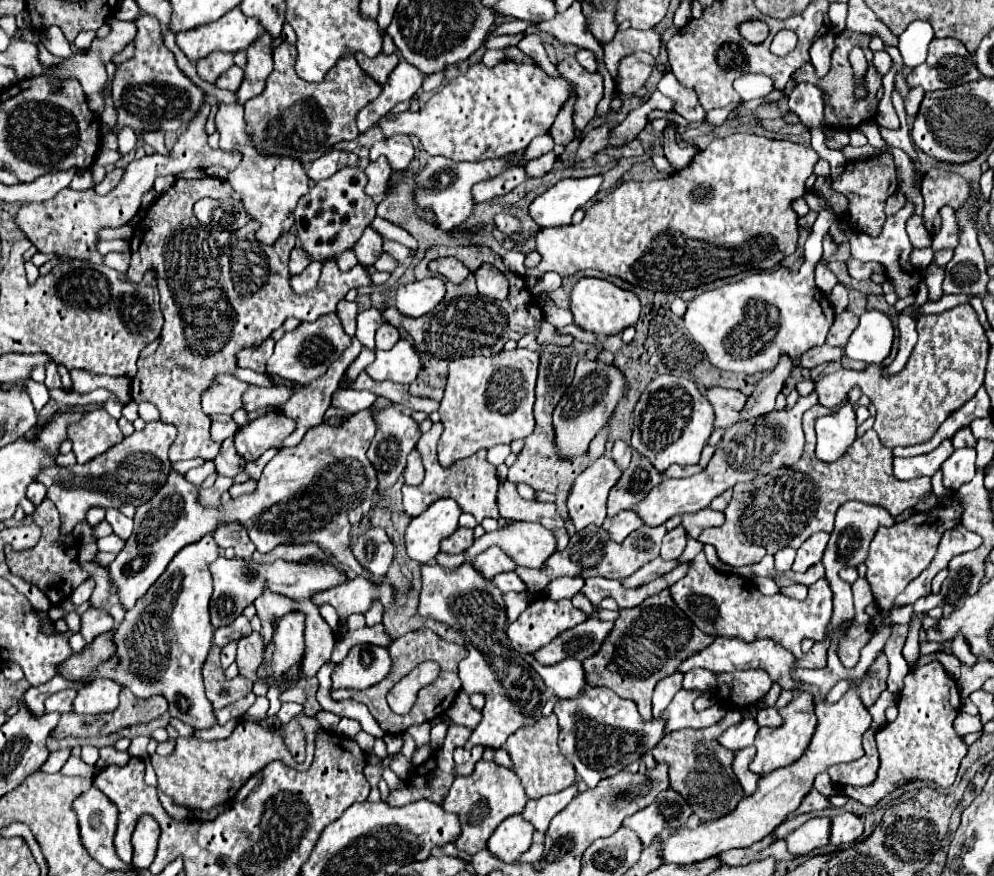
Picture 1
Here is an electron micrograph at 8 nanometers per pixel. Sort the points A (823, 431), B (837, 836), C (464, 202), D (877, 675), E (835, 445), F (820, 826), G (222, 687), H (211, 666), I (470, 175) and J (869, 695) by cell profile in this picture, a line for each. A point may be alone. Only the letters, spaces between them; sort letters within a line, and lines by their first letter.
A E
B
C I
D J
F
G H

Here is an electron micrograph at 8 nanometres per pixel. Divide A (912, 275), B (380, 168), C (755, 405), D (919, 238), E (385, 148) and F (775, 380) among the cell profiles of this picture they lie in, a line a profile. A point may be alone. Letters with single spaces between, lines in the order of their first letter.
A
B
C F
D
E

